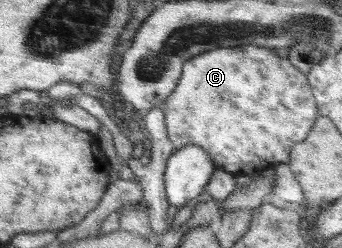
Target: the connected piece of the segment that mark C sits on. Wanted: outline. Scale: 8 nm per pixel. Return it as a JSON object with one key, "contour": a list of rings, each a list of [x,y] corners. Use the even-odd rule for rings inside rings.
{"contour":[[[239,45],[236,47],[221,47],[213,49],[209,52],[201,53],[200,56],[194,57],[184,65],[184,71],[181,73],[180,83],[174,93],[165,100],[165,104],[160,105],[159,109],[164,113],[164,121],[166,123],[166,131],[168,131],[168,139],[175,150],[188,148],[190,145],[201,146],[213,159],[214,165],[218,165],[222,170],[233,175],[251,175],[255,172],[262,172],[264,169],[274,167],[280,164],[289,164],[290,151],[296,144],[300,144],[309,135],[310,129],[314,126],[316,117],[320,111],[317,107],[317,101],[312,97],[312,89],[310,89],[306,75],[300,73],[298,69],[294,69],[286,59],[280,59],[274,51],[270,53],[264,47],[256,47],[256,45]]]}

